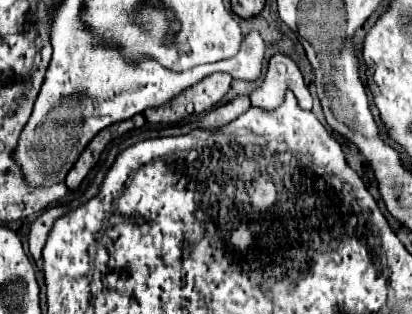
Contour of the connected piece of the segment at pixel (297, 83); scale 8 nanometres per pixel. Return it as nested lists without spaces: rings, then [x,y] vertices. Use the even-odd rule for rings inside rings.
[[[275,54],[269,60],[267,74],[261,80],[259,88],[251,92],[251,104],[261,106],[265,110],[277,108],[277,104],[283,102],[283,96],[287,90],[295,92],[301,108],[311,110],[313,98],[303,82],[303,76],[301,76],[297,64],[285,54]]]

